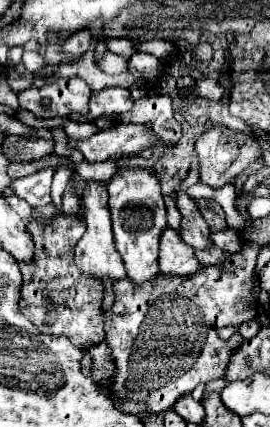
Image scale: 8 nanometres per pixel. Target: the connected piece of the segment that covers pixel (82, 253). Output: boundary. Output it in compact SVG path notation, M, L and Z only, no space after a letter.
M88 181L88 185L82 191L82 203L84 203L84 221L86 221L86 233L74 247L74 261L76 265L98 279L110 277L126 277L126 269L122 265L122 257L114 245L114 235L112 235L112 221L110 221L110 211L108 211L108 191L104 183L98 181Z

